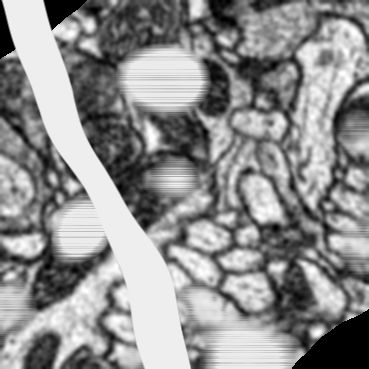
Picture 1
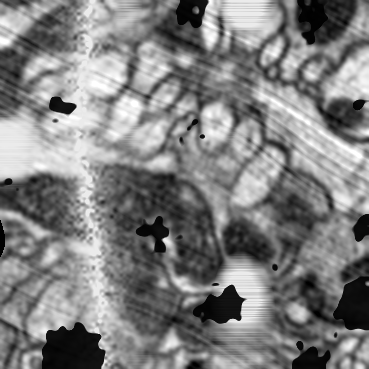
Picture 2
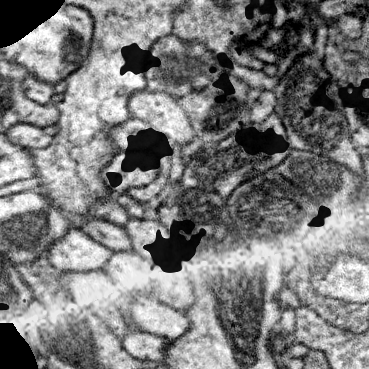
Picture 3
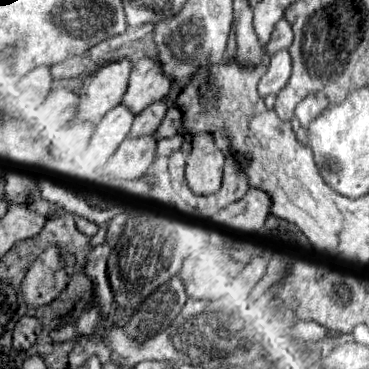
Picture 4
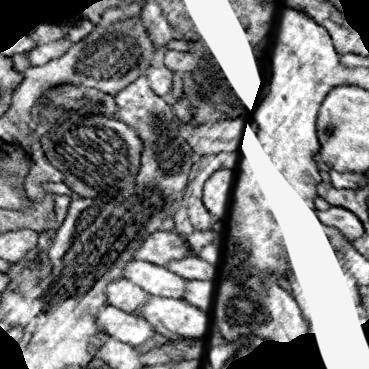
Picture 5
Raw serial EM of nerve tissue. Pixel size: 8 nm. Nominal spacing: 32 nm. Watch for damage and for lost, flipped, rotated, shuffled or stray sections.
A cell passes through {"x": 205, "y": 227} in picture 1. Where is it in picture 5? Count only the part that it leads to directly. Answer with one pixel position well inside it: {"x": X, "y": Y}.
{"x": 158, "y": 247}

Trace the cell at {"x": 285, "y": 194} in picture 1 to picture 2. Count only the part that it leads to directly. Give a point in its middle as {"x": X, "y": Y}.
{"x": 247, "y": 139}

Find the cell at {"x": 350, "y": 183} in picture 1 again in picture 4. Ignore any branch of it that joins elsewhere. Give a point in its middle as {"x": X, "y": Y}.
{"x": 313, "y": 106}

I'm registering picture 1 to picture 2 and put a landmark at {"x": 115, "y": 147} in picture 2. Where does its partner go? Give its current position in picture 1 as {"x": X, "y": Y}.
{"x": 164, "y": 240}

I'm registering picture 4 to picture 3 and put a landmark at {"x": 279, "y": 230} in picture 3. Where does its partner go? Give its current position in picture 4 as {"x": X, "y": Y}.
{"x": 123, "y": 249}

